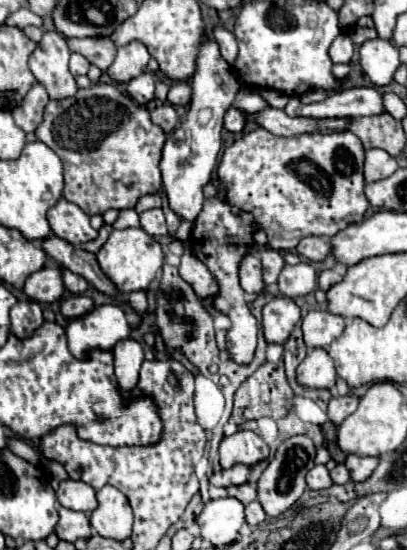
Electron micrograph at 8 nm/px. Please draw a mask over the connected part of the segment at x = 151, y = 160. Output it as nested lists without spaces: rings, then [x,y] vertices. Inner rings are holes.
[[[94,84],[80,88],[72,98],[60,102],[48,102],[44,108],[44,120],[34,132],[38,140],[50,146],[62,160],[64,166],[64,198],[78,204],[88,216],[104,214],[110,208],[134,208],[140,196],[154,194],[160,190],[160,158],[166,134],[152,124],[150,112],[138,106],[130,96],[118,92],[112,84]]]

